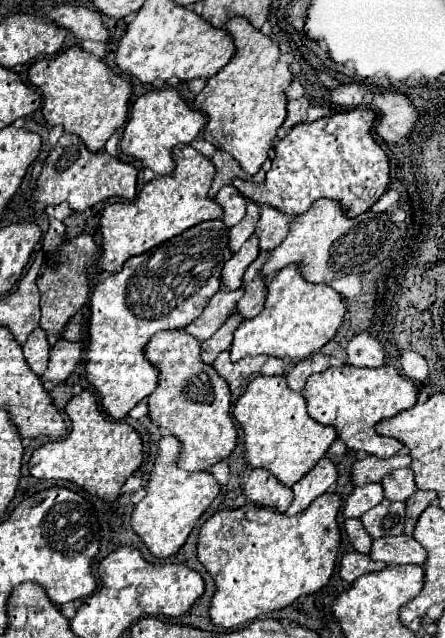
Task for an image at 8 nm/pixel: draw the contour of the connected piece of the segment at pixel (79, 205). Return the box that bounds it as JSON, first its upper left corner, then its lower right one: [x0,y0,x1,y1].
[31,133,137,213]

